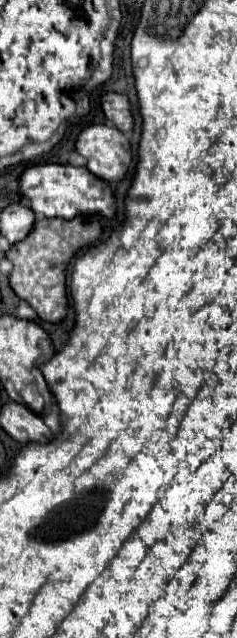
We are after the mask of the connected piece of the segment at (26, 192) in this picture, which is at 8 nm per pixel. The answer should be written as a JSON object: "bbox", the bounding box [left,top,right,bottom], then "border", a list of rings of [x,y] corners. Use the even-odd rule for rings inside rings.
{"bbox":[19,164,115,218],"border":[[[39,164],[25,168],[19,180],[19,194],[29,200],[29,210],[43,218],[73,218],[75,214],[97,212],[111,218],[115,214],[109,184],[95,178],[87,168],[75,168],[69,164]]]}

